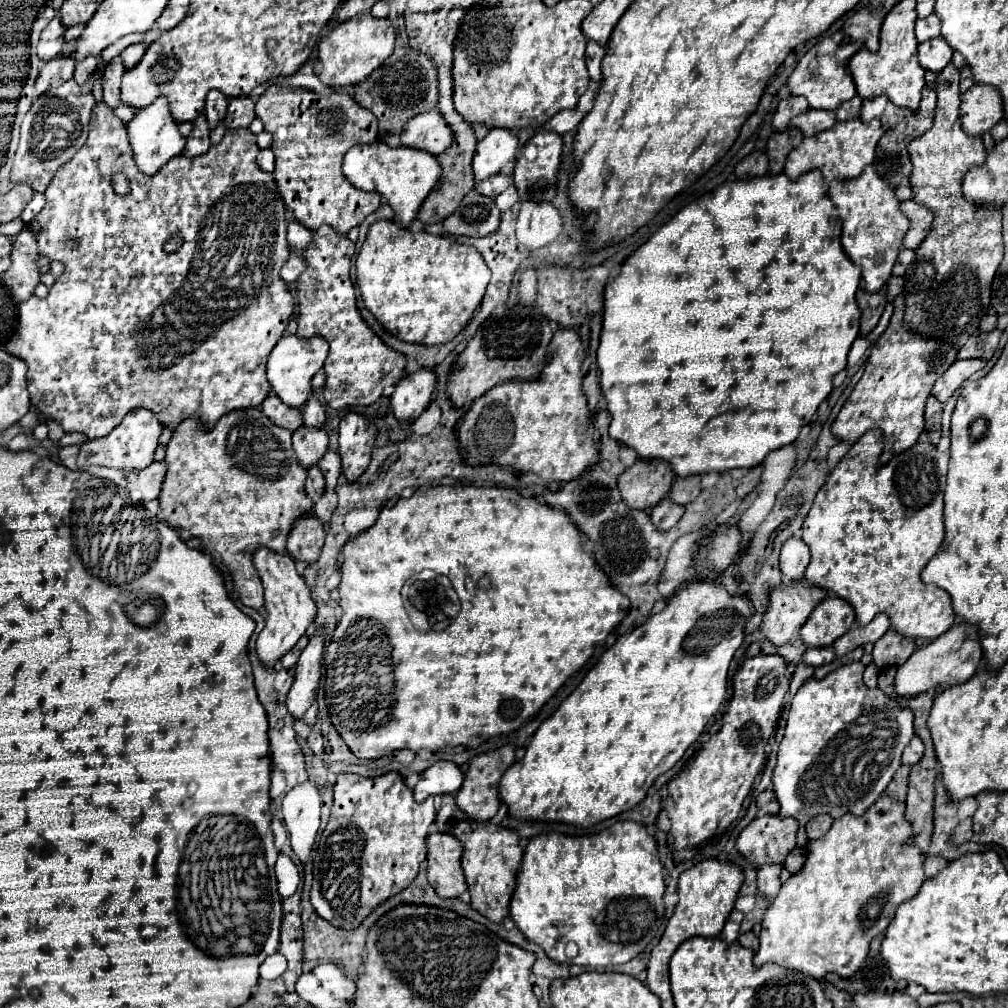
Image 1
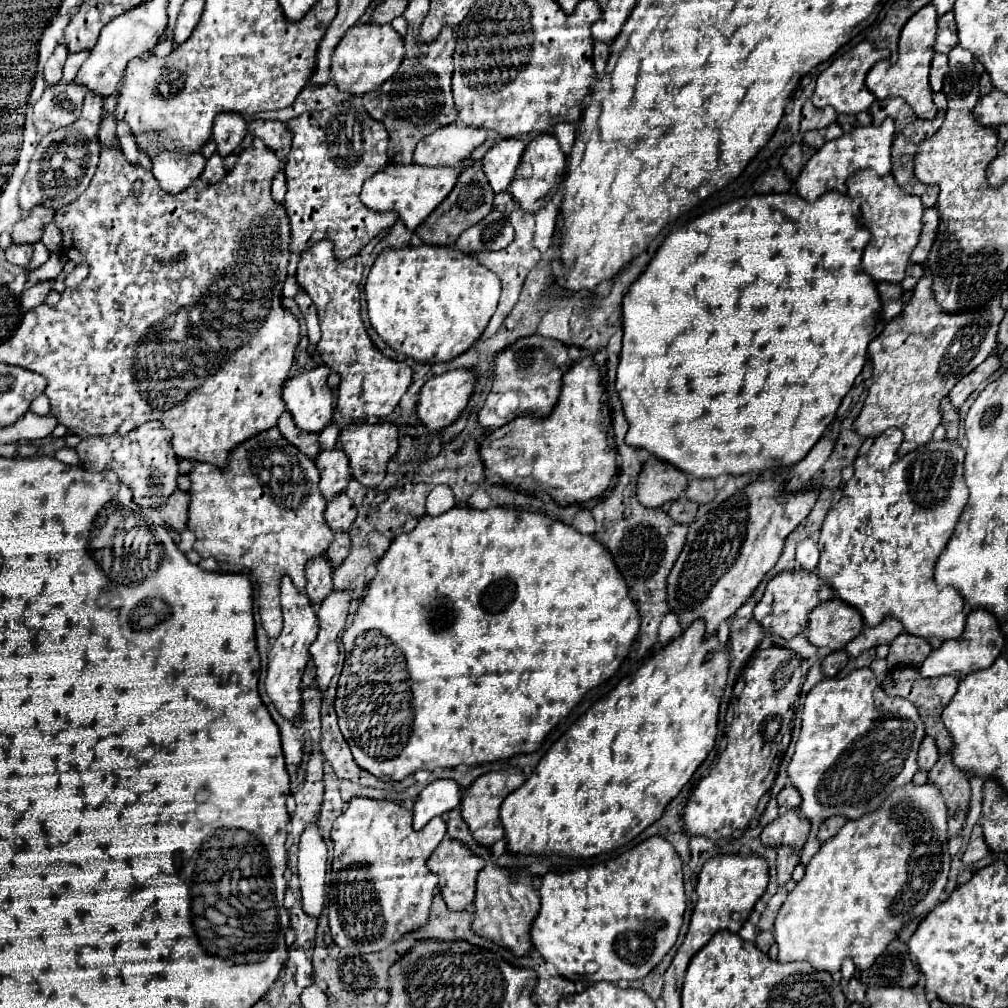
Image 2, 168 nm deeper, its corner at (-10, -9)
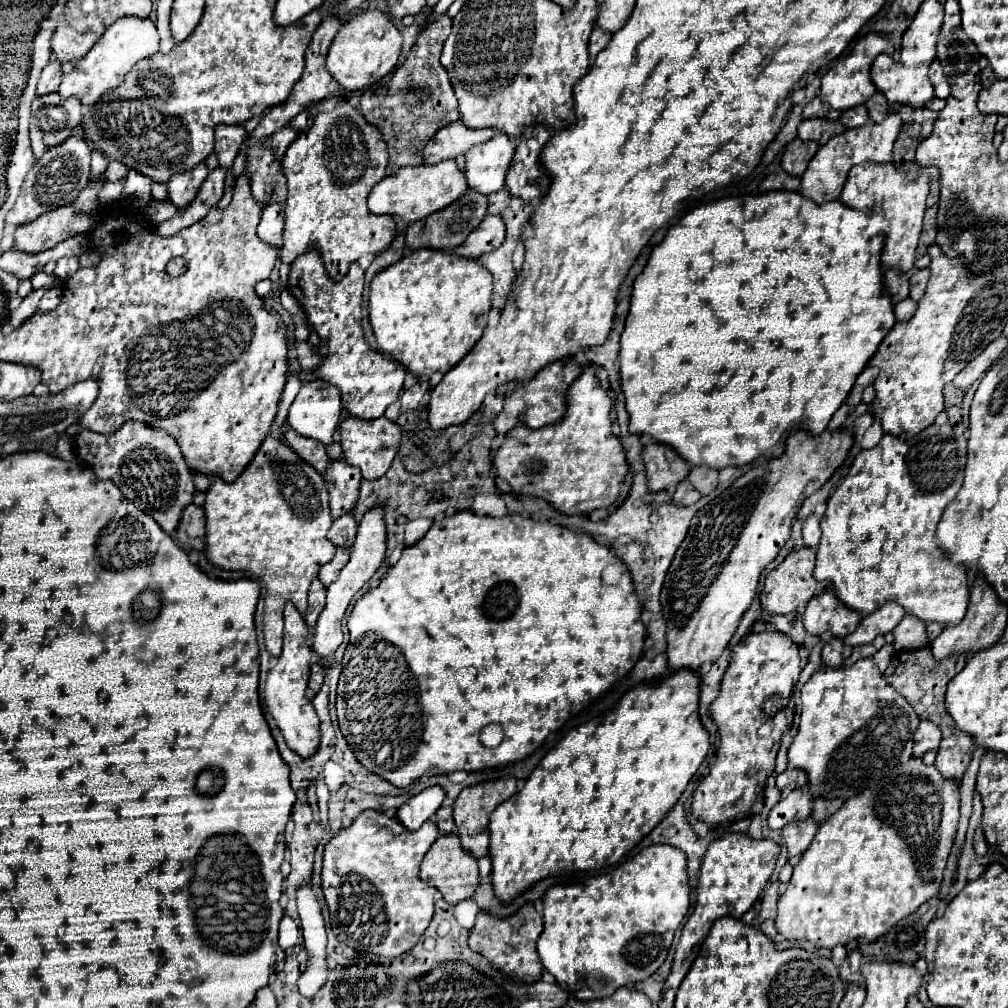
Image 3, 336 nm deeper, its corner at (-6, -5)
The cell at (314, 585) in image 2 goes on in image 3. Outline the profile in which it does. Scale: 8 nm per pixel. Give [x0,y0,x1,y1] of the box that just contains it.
[305,577,325,627]

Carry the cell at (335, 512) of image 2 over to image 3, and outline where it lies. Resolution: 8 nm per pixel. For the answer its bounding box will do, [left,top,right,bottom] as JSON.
[329,511,357,547]

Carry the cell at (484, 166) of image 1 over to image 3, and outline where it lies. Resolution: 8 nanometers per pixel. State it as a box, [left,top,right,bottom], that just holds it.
[465,133,515,195]

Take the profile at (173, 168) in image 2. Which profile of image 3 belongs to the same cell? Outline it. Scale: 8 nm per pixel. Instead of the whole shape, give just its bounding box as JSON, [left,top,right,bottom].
[167,163,209,207]

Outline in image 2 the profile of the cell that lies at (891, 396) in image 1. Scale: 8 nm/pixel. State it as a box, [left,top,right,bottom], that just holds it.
[853,269,1005,457]

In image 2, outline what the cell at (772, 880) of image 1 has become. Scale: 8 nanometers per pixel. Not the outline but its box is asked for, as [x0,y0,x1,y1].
[777,847,799,885]

